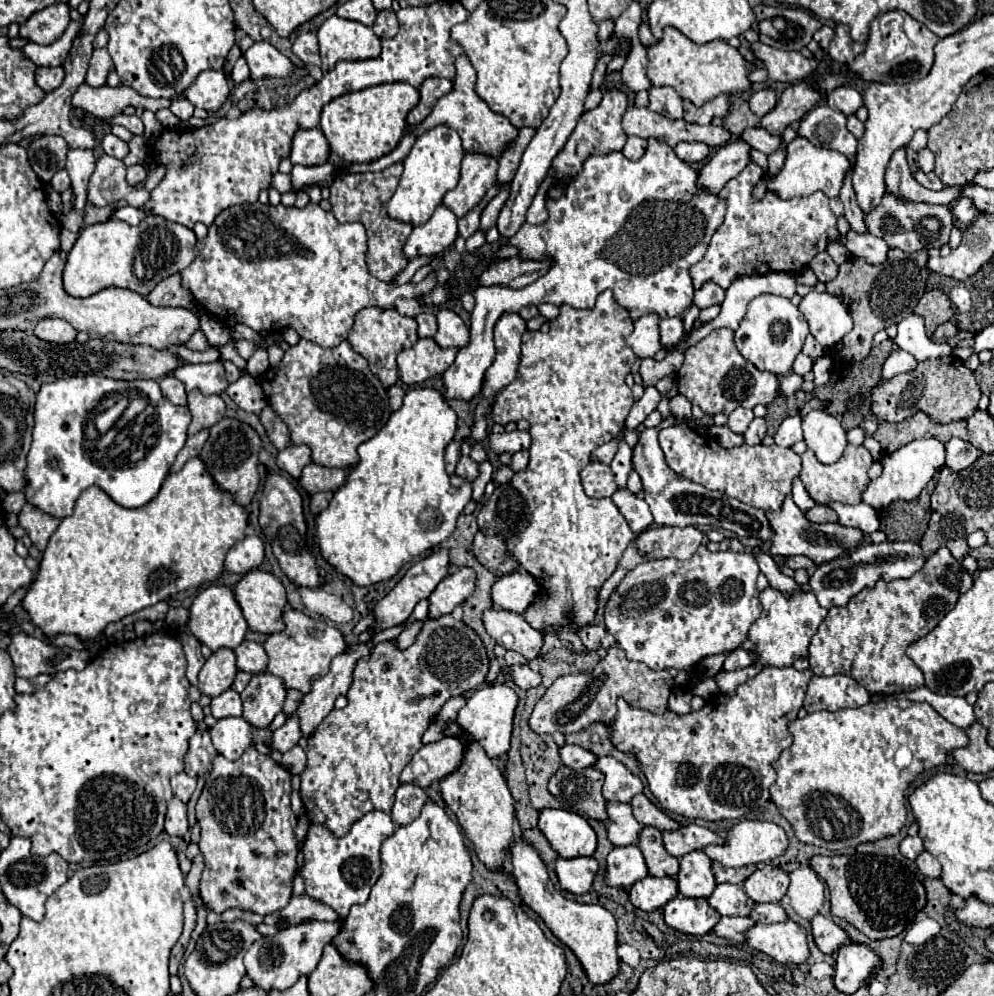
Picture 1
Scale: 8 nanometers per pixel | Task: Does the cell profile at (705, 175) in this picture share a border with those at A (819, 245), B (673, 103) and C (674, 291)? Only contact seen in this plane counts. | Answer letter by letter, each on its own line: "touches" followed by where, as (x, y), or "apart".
A: touches (732, 178)
B: apart
C: touches (700, 187)

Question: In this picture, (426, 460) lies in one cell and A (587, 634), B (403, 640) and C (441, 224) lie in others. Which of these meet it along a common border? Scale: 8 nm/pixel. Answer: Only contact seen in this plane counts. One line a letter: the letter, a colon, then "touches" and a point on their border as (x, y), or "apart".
A: apart
B: apart
C: apart

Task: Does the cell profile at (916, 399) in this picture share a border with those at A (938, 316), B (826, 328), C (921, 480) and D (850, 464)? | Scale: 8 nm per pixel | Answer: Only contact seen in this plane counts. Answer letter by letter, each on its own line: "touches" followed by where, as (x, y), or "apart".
A: apart
B: apart
C: apart
D: apart

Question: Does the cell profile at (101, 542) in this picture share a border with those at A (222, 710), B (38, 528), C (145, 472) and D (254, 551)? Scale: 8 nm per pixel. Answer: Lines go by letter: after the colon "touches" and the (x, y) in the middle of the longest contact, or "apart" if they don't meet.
A: apart
B: touches (51, 535)
C: touches (113, 499)
D: touches (229, 550)

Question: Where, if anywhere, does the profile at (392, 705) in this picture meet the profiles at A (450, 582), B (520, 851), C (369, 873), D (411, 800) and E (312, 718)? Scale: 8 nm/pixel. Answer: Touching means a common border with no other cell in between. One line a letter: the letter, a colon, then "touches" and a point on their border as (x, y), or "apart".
A: touches (437, 616)
B: apart
C: touches (352, 825)
D: touches (394, 798)
E: touches (354, 665)

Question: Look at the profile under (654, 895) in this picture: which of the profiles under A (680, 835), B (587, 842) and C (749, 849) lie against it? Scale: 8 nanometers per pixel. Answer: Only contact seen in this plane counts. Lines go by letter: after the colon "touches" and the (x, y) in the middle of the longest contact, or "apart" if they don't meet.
A: apart
B: apart
C: apart

